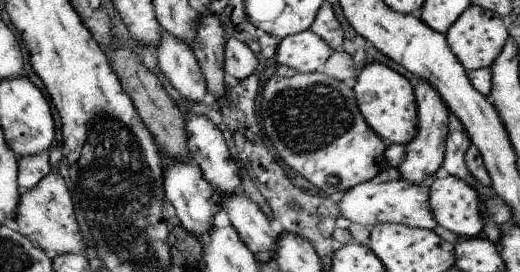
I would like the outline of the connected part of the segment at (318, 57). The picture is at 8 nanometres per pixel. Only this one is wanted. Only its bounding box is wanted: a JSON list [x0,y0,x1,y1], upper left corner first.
[274,28,333,73]

